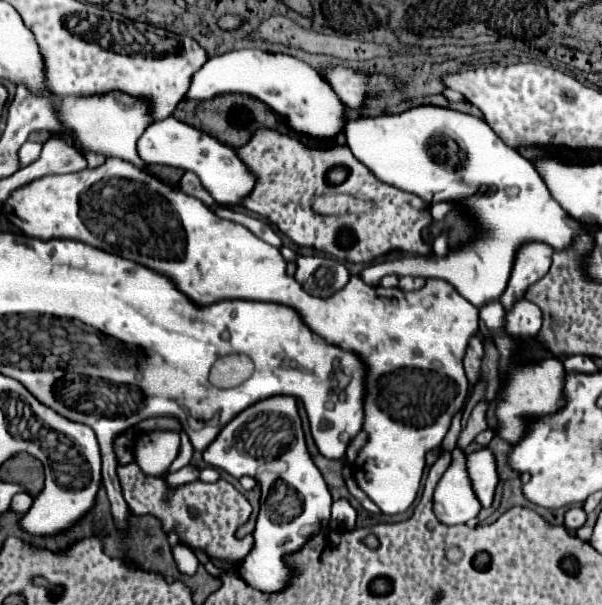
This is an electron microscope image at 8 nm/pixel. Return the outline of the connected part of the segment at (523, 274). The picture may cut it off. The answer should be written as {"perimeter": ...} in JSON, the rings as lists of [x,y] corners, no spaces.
{"perimeter":[[[524,244],[518,250],[512,276],[510,276],[510,284],[504,296],[500,298],[500,304],[506,310],[510,310],[512,304],[524,298],[526,288],[530,288],[534,282],[546,276],[552,264],[552,252],[554,250],[548,244]]]}

